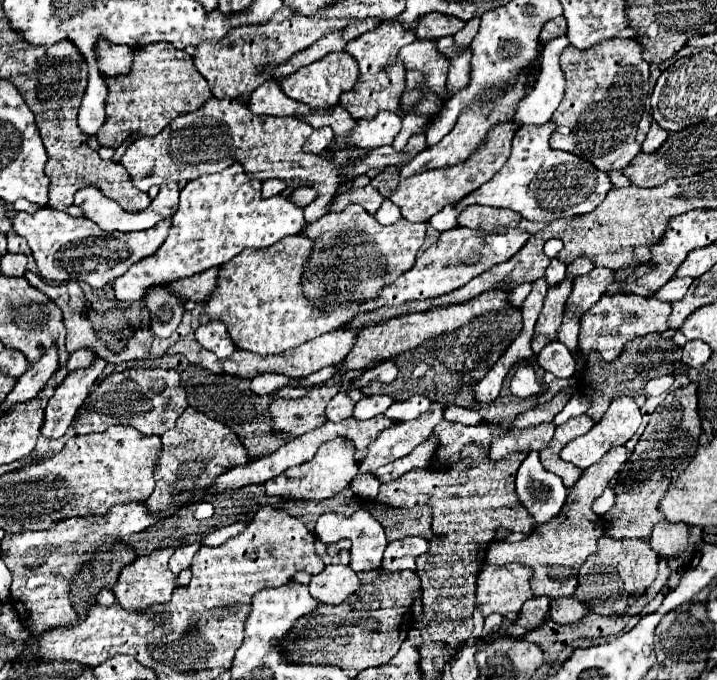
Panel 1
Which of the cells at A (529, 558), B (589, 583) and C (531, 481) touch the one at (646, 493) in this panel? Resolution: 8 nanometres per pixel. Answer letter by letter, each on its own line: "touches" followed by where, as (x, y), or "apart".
A: touches (620, 468)
B: touches (624, 539)
C: apart

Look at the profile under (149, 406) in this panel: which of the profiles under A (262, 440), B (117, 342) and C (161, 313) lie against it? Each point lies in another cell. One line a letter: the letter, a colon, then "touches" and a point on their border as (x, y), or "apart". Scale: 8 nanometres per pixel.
A: touches (173, 370)
B: apart
C: apart

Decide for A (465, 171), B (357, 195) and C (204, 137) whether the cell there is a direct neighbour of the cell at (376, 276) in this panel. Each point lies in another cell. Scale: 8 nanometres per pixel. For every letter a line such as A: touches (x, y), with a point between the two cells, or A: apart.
A: touches (414, 222)
B: touches (354, 202)
C: touches (318, 218)

